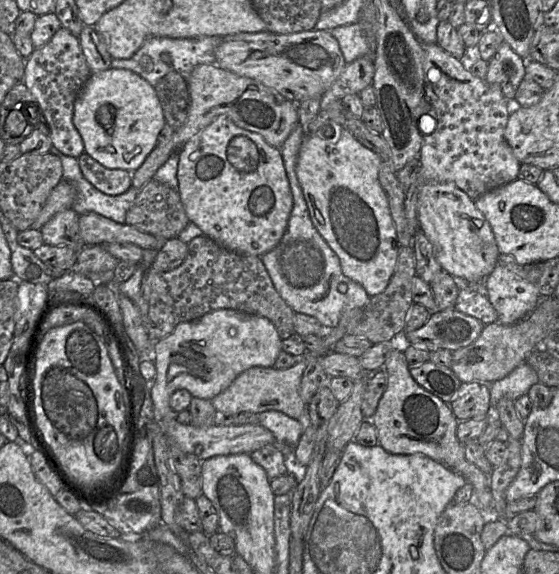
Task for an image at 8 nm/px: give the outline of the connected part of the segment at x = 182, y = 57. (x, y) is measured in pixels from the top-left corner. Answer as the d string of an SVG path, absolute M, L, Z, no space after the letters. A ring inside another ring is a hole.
M202 36L198 38L150 37L144 41L131 58L113 58L110 66L114 69L130 70L141 76L153 87L171 70L176 71L188 81L197 65L216 64L215 50L222 40L223 37L221 36Z

